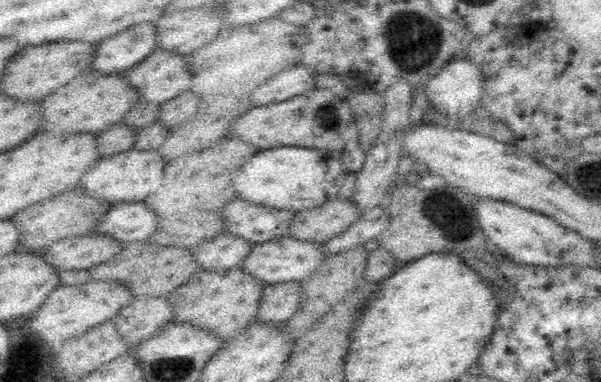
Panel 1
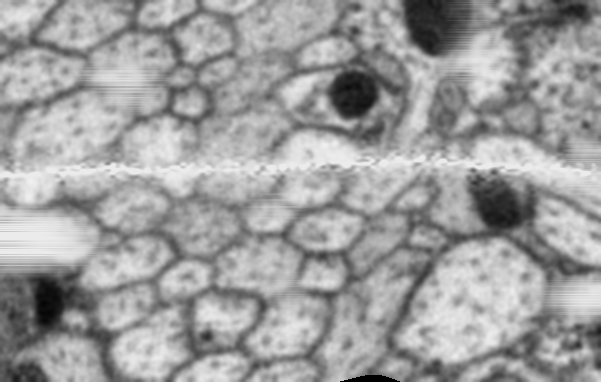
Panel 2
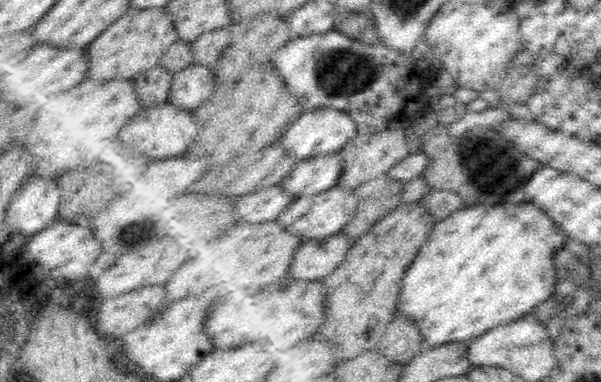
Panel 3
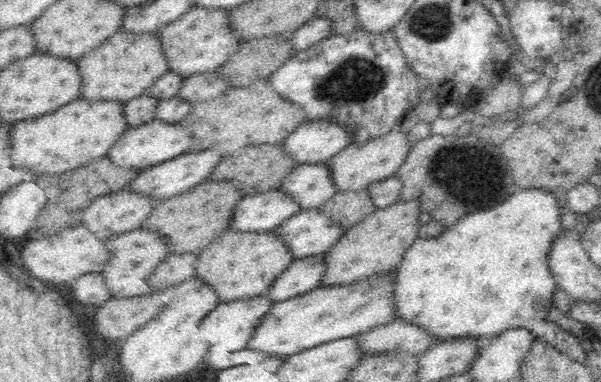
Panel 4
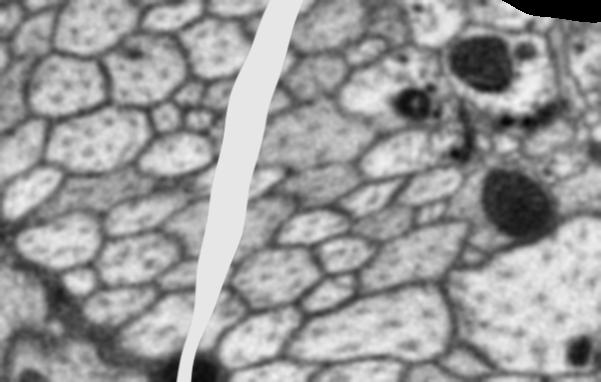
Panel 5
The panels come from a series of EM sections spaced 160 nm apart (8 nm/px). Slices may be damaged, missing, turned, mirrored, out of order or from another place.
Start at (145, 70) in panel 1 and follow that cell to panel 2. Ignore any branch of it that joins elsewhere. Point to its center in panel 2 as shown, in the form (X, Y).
(205, 36)

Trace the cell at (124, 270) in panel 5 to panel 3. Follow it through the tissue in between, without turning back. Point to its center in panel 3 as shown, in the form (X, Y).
(153, 265)

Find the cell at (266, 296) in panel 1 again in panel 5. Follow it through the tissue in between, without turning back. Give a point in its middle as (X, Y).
(335, 291)

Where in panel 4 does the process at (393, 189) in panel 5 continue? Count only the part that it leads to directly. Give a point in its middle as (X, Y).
(311, 186)

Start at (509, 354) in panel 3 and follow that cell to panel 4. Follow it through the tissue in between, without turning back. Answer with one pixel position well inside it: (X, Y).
(499, 361)

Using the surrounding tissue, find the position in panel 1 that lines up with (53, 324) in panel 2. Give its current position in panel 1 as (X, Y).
(30, 360)

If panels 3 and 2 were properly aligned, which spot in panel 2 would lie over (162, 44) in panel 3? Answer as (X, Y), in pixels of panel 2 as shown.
(183, 56)

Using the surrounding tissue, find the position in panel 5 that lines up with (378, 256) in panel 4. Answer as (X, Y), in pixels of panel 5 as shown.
(400, 285)

